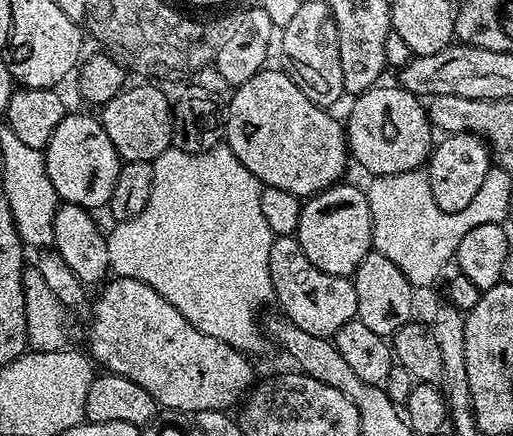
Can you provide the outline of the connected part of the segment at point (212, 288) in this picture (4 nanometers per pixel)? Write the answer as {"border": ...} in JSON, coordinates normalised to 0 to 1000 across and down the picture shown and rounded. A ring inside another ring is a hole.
{"border":[[[329,335],[294,374],[298,433],[283,479],[265,498],[232,507],[228,523],[209,534],[212,617],[228,635],[285,647],[285,656],[308,665],[394,766],[409,766],[409,775],[425,775],[425,784],[441,784],[478,812],[511,805],[519,764],[507,736],[507,704],[534,679],[526,638],[526,564],[534,544],[511,493],[505,408],[487,399],[442,335],[386,353]]]}

